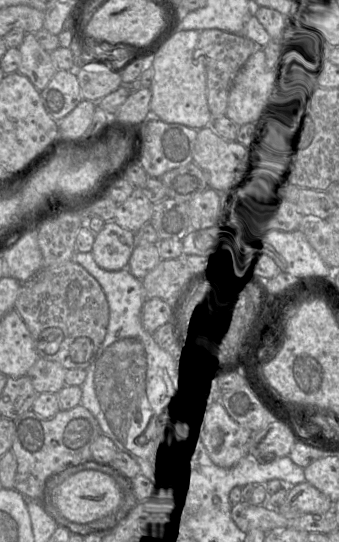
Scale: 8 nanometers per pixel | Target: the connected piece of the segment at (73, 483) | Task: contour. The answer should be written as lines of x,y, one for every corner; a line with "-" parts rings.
82,470
60,482
51,492
50,509
55,508
71,522
86,524
107,516
117,508
123,493
117,481
109,474
94,470

